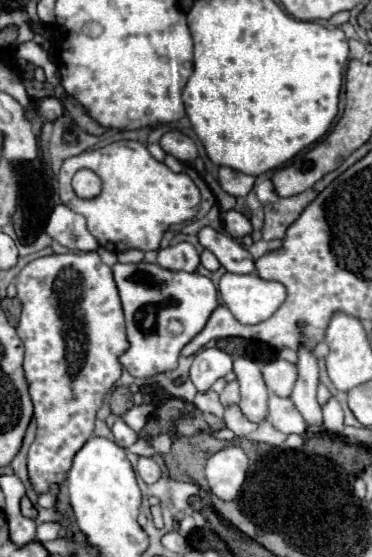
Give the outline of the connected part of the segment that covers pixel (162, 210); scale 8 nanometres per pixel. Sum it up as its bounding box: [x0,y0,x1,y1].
[58,140,200,254]

